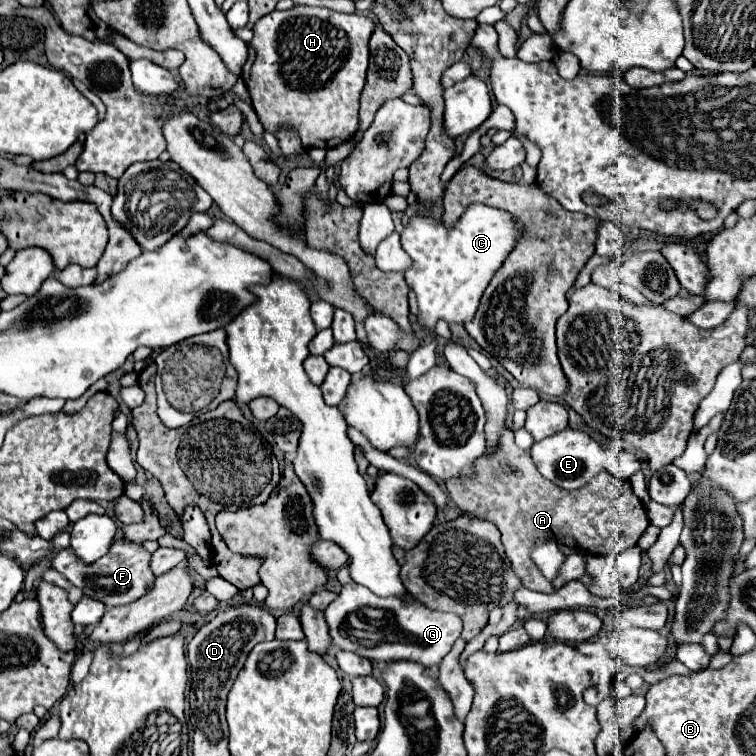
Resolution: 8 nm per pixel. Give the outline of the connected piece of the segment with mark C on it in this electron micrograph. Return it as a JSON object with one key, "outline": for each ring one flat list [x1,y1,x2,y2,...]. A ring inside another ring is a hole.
{"outline":[[472,203,454,229,446,229,432,217,412,217,400,237,404,251,414,261,404,279,418,297,418,323,434,329,438,319,460,325,472,319,480,293,484,293,488,281,504,263,520,233,522,225,512,215,480,203]]}

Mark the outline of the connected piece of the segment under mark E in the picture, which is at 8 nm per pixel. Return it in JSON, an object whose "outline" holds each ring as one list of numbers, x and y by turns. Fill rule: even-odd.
{"outline":[[564,429,558,435,552,435,548,439,536,441,530,447,530,455,534,465,538,467,538,471,550,479,552,483,556,483,558,487,564,489,578,489,582,485,586,485,596,473,604,471,604,449,600,447,598,441,594,441,588,433,584,431,574,431,574,429]]}

